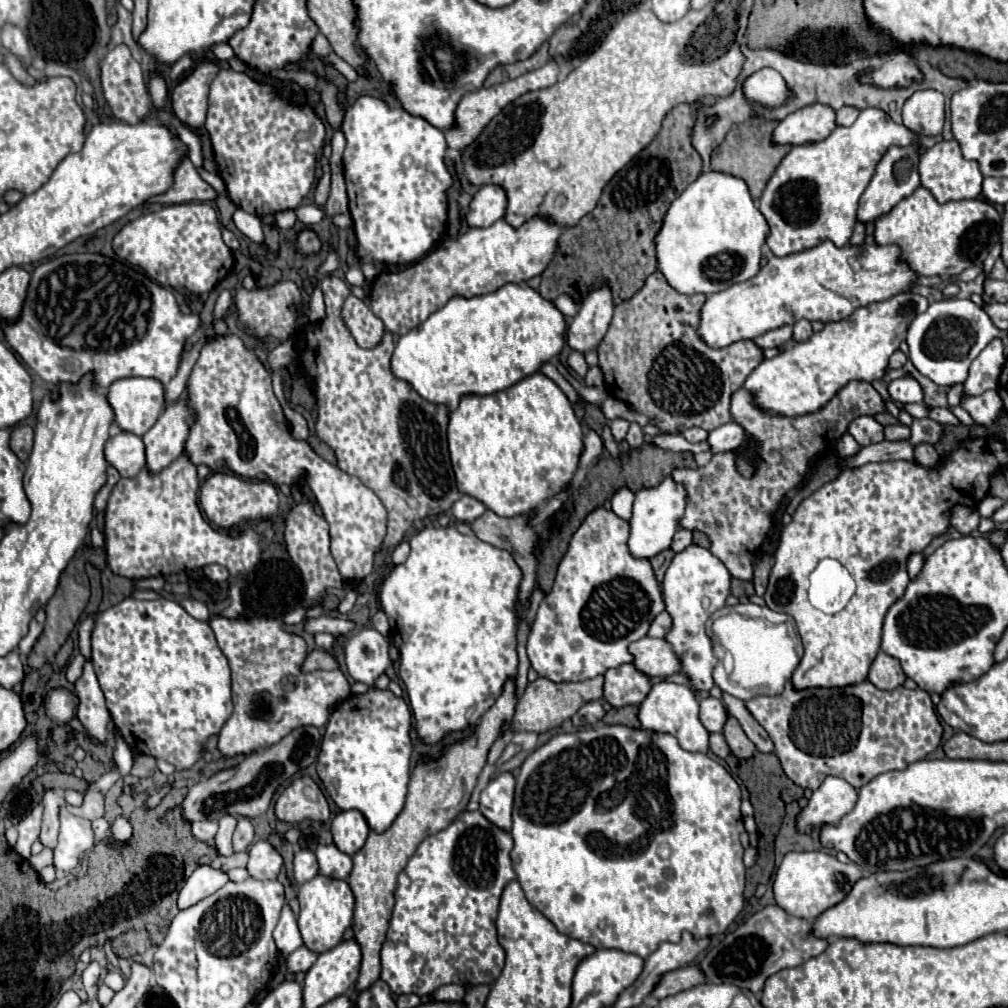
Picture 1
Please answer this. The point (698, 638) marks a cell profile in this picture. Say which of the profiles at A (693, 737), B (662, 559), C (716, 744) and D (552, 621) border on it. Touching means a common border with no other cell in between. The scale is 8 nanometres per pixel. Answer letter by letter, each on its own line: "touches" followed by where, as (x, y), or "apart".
A: touches (691, 689)
B: touches (667, 568)
C: apart
D: touches (662, 596)

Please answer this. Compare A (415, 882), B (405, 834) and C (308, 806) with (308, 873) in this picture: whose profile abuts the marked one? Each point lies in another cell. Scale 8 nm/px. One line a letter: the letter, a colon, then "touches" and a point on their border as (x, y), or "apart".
A: apart
B: apart
C: apart

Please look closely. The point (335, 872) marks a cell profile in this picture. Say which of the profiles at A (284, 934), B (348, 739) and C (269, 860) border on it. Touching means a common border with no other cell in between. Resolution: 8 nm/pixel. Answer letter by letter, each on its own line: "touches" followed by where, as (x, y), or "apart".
A: apart
B: apart
C: apart

